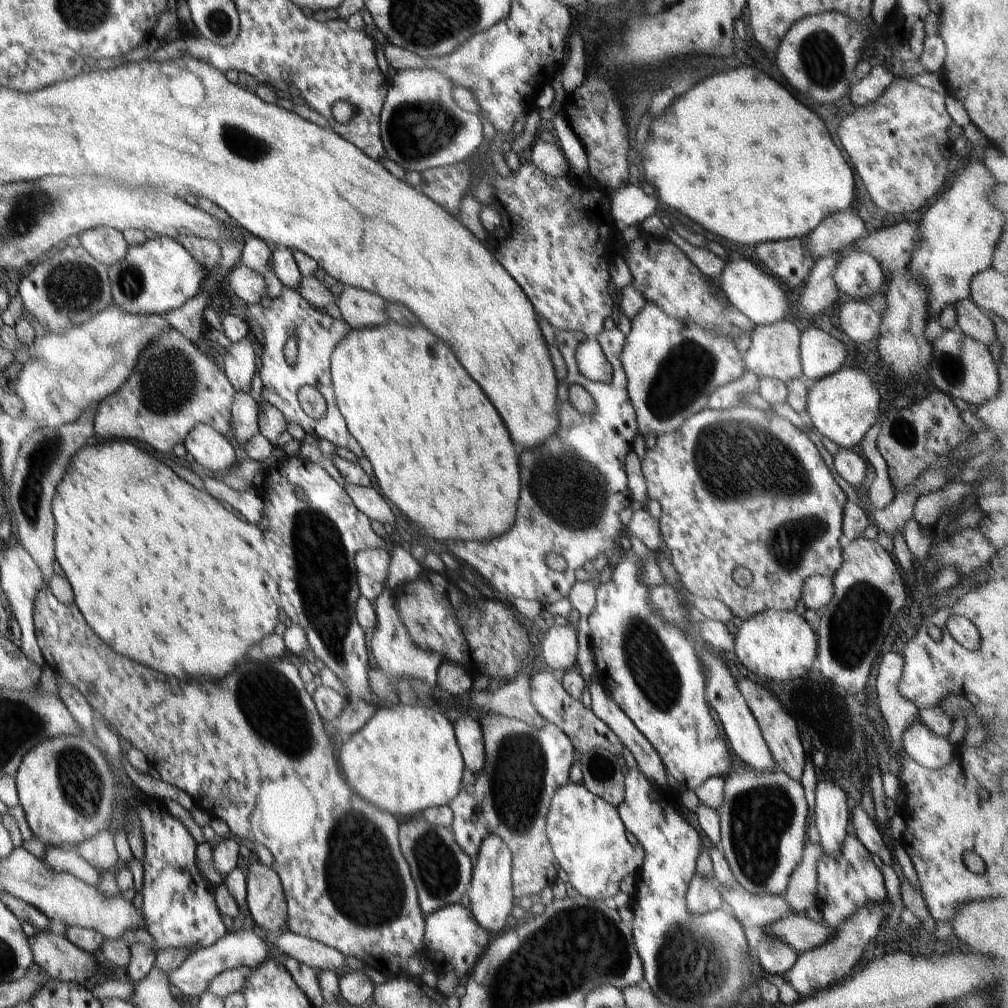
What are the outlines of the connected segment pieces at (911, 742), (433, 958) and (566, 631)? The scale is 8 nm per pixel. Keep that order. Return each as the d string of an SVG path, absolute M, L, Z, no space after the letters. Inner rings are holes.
M919 718L911 722L901 736L904 752L929 769L939 769L953 758L954 746L948 737L941 737Z
M460 902L445 906L424 917L425 937L422 952L424 958L434 965L438 975L452 971L463 980L483 955L494 934L484 930L476 922L470 907L464 907Z
M552 624L541 642L542 658L558 676L577 662L578 635L572 625Z

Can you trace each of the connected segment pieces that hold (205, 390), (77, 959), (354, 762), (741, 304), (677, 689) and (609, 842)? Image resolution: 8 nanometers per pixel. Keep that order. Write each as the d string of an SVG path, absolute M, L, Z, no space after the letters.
M170 328L170 330L163 332L160 335L160 338L153 343L150 343L141 354L141 357L138 359L130 378L116 391L113 392L110 396L103 398L100 402L100 407L96 408L96 414L94 415L94 426L95 426L95 435L100 441L114 439L125 439L126 437L130 440L139 440L140 442L146 442L150 444L154 450L157 450L157 453L164 456L170 456L172 454L172 448L176 444L182 444L188 431L198 423L204 423L210 425L214 430L217 430L220 434L223 434L226 437L226 440L230 440L234 436L232 434L231 427L231 406L233 403L234 395L236 391L234 387L230 384L230 381L226 378L226 375L218 369L218 366L214 364L212 357L208 357L202 352L199 351L198 347L192 341L189 341L185 336L182 336L177 330Z
M37 932L29 943L35 963L53 979L86 985L99 972L96 958L76 947L64 934Z
M398 704L378 709L366 724L345 737L338 762L345 781L362 800L398 819L412 817L427 808L447 805L459 792L465 764L452 726L452 716L423 706Z
M750 260L728 261L722 269L720 290L725 298L732 303L740 312L743 312L756 325L769 325L784 319L790 310L790 298L780 288L781 283L764 270L760 270Z
M624 556L616 567L612 568L610 582L597 586L596 604L592 614L588 616L596 674L620 710L650 741L667 772L694 791L711 776L724 778L730 774L733 769L730 754L710 714L705 697L705 680L697 652L694 650L694 642L688 640L686 633L666 623L649 607L648 586L641 582L640 565L643 563L640 563L639 559Z
M568 783L558 787L552 797L546 817L547 837L555 854L557 863L564 868L570 884L578 890L579 898L596 899L610 902L620 892L620 881L624 876L636 876L641 871L644 860L644 849L632 845L626 839L626 827L619 817L615 806L599 796L592 794L582 783Z

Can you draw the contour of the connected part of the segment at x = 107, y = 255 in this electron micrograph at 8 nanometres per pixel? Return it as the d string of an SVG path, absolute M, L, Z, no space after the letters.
M110 227L88 229L78 235L81 247L100 264L118 264L127 255L128 244L123 234Z

